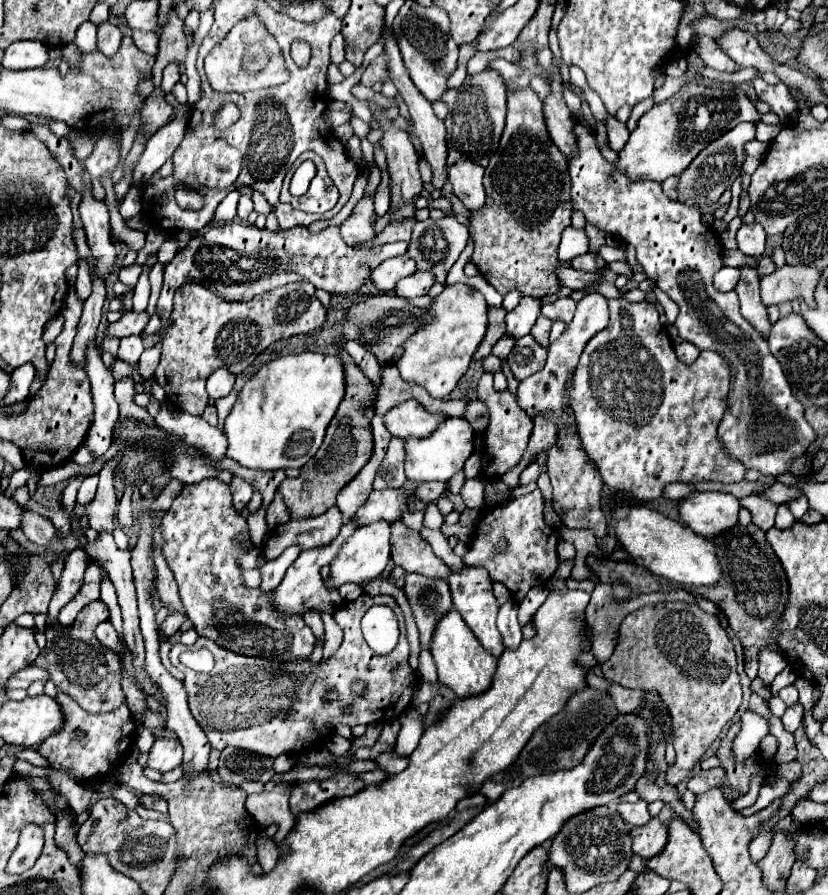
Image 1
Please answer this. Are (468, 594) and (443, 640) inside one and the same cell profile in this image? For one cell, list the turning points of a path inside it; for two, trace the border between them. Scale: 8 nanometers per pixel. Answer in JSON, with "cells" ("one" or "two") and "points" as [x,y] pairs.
{"cells":"two","points":[[453,608],[460,613],[464,623],[472,630],[472,633],[482,644],[482,647],[490,655],[498,658]]}

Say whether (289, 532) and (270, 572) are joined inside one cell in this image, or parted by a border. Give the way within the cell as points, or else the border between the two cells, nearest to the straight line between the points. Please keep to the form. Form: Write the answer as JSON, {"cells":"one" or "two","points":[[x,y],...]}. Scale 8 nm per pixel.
{"cells":"two","points":[[268,561],[279,559],[280,555],[283,555],[283,552],[287,550],[288,547],[291,546],[298,546],[301,549],[301,551]]}

